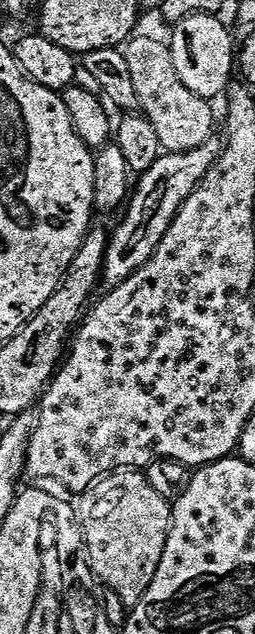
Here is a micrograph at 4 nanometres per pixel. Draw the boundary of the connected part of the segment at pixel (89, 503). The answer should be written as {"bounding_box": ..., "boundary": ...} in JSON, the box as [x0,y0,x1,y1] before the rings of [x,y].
{"bounding_box":[76,469,171,605],"boundary":[[[123,469],[103,475],[97,483],[93,483],[86,491],[77,496],[76,514],[78,526],[82,528],[82,539],[86,542],[86,557],[95,579],[103,588],[106,587],[125,605],[133,605],[144,597],[148,585],[152,585],[152,577],[156,577],[156,569],[160,569],[160,557],[164,553],[164,545],[170,532],[171,504],[152,485],[148,485],[145,474],[138,469]]]}

